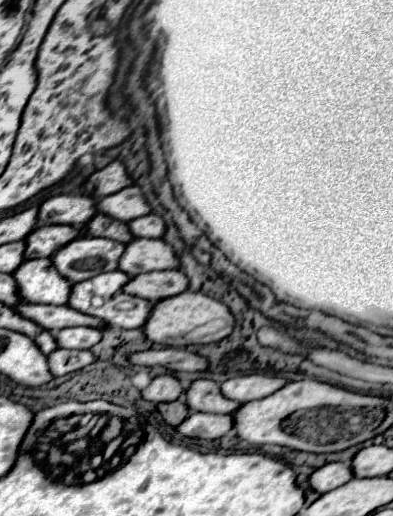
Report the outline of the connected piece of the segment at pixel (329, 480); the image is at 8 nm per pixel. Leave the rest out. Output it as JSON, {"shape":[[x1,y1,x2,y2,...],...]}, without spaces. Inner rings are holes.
{"shape":[[330,462,312,472,310,488,318,494,324,494,324,492,330,492,330,490,346,484,348,480,352,480,350,462]]}

